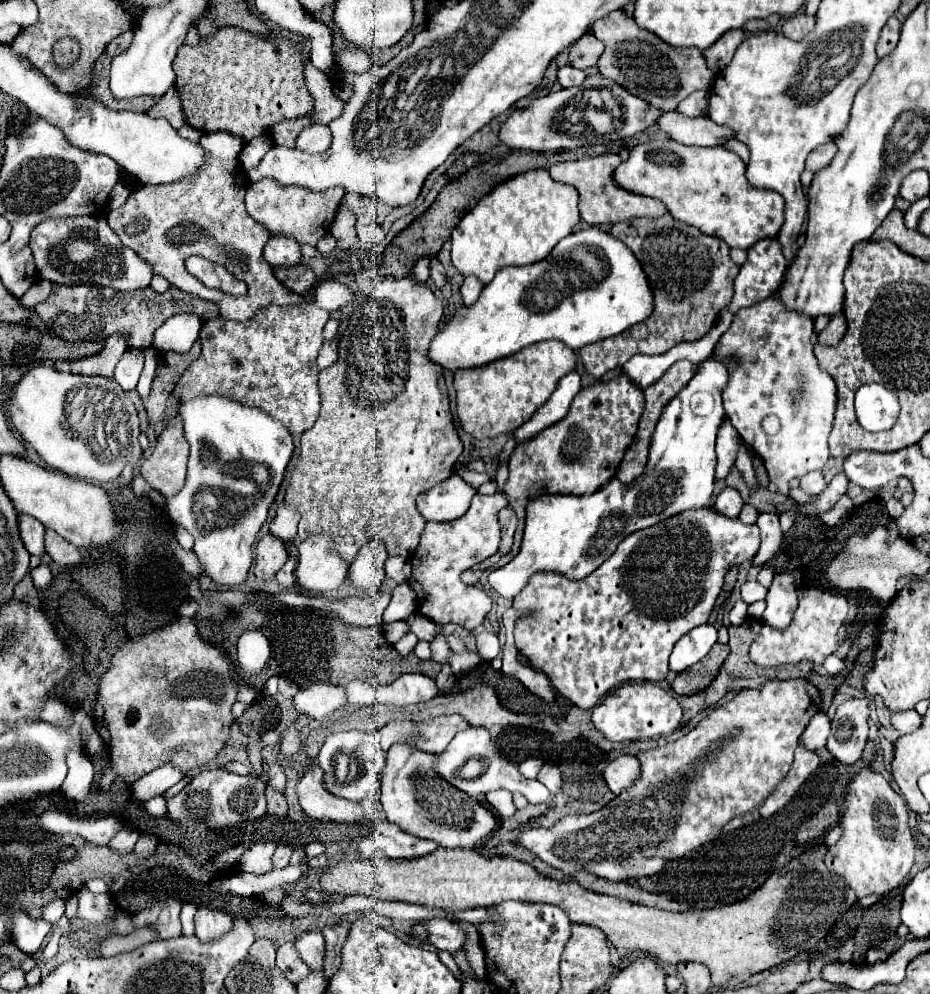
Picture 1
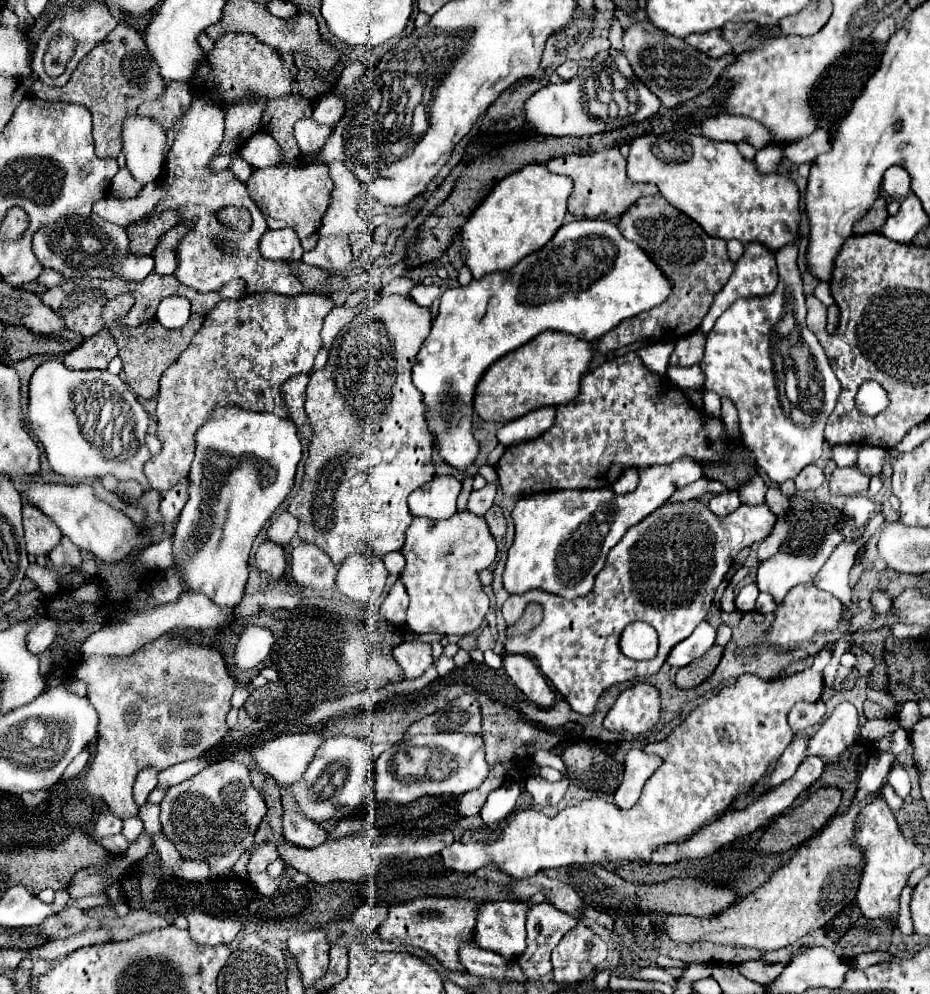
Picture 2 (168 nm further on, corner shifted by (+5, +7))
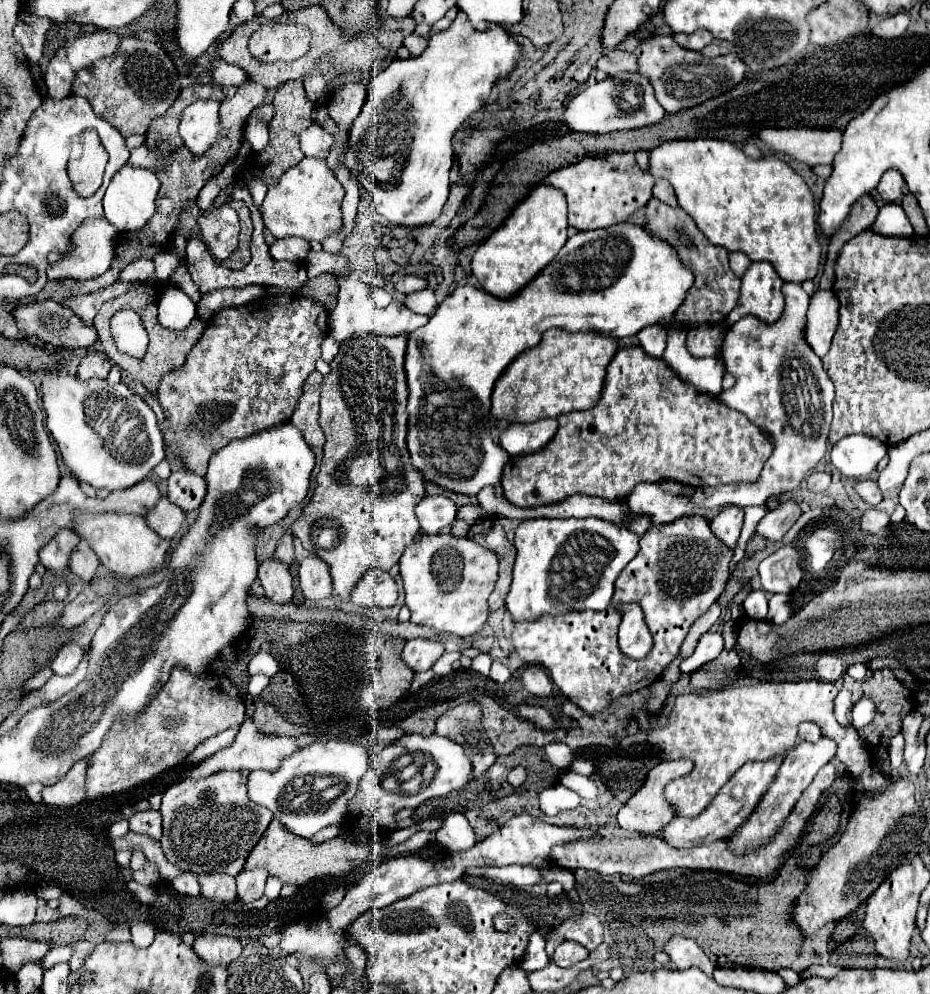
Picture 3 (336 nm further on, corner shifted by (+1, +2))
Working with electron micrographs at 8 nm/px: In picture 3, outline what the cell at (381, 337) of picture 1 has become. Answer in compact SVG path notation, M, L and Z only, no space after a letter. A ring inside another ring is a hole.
M367 335L367 337L353 337L351 341L343 341L339 345L339 353L335 355L335 359L331 361L331 373L327 377L323 377L321 381L321 411L319 411L319 423L321 429L325 433L325 455L321 459L321 471L317 475L317 487L315 493L309 501L309 505L303 509L301 517L291 525L291 531L297 539L301 539L303 547L321 557L329 569L331 569L331 577L333 577L333 591L337 597L347 597L351 593L351 589L355 587L355 583L359 581L359 577L363 575L363 571L371 569L371 567L379 567L389 571L401 557L403 547L415 537L415 533L419 533L419 521L415 517L415 505L425 497L425 479L419 473L419 469L415 469L411 465L411 455L407 449L407 397L409 397L409 389L407 389L407 379L405 379L405 369L403 369L403 355L407 351L407 335L399 335L399 337L379 337L379 335Z

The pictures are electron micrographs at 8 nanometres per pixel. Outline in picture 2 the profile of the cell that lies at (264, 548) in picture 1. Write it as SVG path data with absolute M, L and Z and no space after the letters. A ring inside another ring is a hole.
M263 542L257 552L255 552L255 562L257 562L257 568L261 572L267 572L273 582L279 582L287 570L287 564L285 564L285 554L283 554L283 548L273 544L273 542Z

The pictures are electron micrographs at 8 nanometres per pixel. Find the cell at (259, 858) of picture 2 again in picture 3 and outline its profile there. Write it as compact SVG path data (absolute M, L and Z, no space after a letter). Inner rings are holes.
M245 869L245 871L241 871L235 877L237 879L237 895L239 895L239 899L243 903L251 903L255 899L261 899L267 877L269 877L267 869Z

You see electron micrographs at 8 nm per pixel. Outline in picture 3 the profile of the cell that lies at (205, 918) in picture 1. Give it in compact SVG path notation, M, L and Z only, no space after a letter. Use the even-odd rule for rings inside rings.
M199 935L193 943L195 953L211 965L229 965L241 955L243 943L237 937L225 935Z

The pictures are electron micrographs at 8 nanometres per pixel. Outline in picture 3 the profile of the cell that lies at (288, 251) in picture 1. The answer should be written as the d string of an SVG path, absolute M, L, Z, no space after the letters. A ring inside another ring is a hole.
M287 237L287 239L275 239L271 245L271 257L277 261L303 261L307 253L311 251L309 243L301 237Z

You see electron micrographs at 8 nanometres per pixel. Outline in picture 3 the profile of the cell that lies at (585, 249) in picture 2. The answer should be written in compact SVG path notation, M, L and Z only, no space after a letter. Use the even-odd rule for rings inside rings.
M623 223L607 229L579 231L567 239L557 257L537 273L527 287L513 297L497 299L495 295L477 289L473 285L457 287L437 307L427 325L409 333L405 371L411 389L409 411L409 435L407 447L411 451L413 465L423 473L425 481L433 481L449 491L461 495L477 495L483 487L495 485L501 479L503 465L509 461L509 453L491 441L489 409L491 391L503 369L525 349L535 347L541 335L551 327L567 327L567 333L599 333L603 337L629 337L639 333L647 325L667 325L667 343L662 356L675 375L691 383L697 391L719 397L721 381L725 375L723 361L717 357L693 359L685 349L685 331L673 321L673 313L683 303L685 293L693 285L693 275L683 267L671 245L653 239L643 227Z

